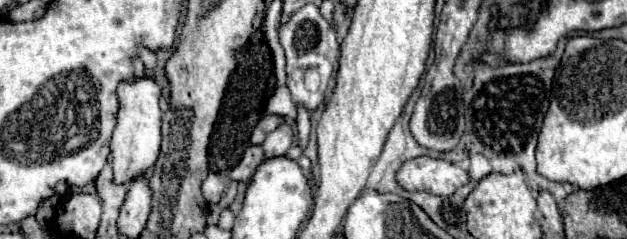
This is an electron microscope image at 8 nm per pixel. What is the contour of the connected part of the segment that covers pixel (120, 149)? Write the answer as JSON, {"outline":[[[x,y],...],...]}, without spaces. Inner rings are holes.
{"outline":[[[148,75],[134,77],[132,81],[120,81],[118,85],[118,99],[120,99],[118,125],[110,141],[110,151],[112,151],[110,155],[112,155],[116,183],[124,183],[124,179],[128,181],[136,179],[140,171],[144,171],[146,175],[146,171],[156,163],[162,140],[162,111],[158,105],[160,97],[162,97],[162,87]]]}

